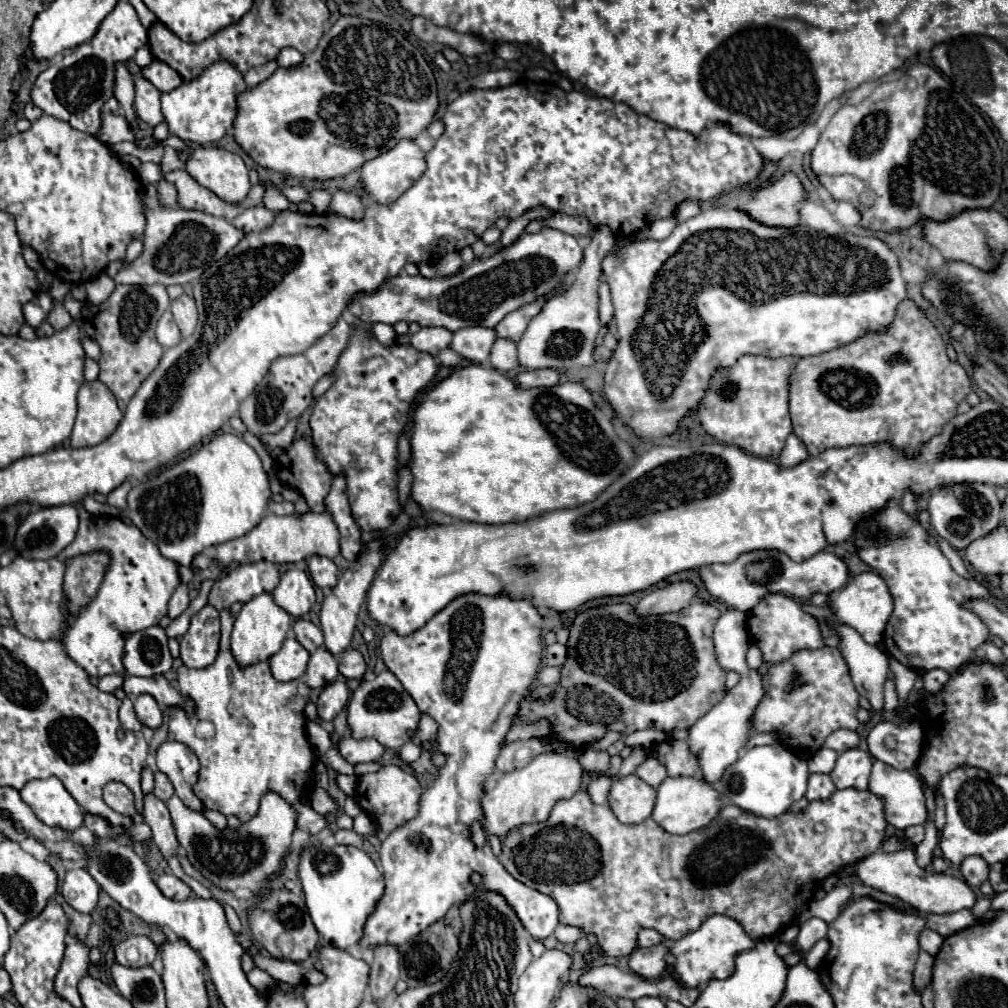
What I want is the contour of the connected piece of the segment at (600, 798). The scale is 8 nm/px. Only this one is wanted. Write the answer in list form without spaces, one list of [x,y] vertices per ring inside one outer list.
[[[600,775],[600,777],[592,779],[592,783],[588,785],[588,793],[590,793],[590,797],[594,799],[594,803],[602,805],[602,803],[606,803],[606,801],[608,801],[610,787],[612,787],[612,781],[610,781],[610,777],[606,777],[606,775]]]

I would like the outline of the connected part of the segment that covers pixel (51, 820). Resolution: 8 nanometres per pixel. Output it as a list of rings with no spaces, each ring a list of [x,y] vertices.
[[[56,777],[28,781],[20,789],[20,797],[48,827],[72,831],[82,825],[84,809],[74,801],[74,797]]]

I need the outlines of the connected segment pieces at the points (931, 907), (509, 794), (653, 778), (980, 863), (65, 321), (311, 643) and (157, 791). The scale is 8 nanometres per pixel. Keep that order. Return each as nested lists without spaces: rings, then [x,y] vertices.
[[[902,849],[898,853],[882,853],[876,851],[874,855],[868,855],[864,859],[858,859],[856,863],[844,865],[838,873],[840,879],[842,877],[858,877],[864,885],[884,891],[888,895],[900,897],[902,901],[906,901],[908,905],[924,911],[924,913],[936,913],[936,915],[950,915],[956,913],[960,909],[970,909],[976,901],[974,891],[960,879],[944,875],[944,873],[928,873],[924,869],[920,869],[916,865],[916,855],[912,849]]]
[[[554,751],[538,755],[524,769],[516,769],[512,773],[502,775],[496,785],[490,787],[482,797],[484,819],[470,825],[470,841],[476,849],[482,849],[486,845],[488,835],[506,839],[506,835],[516,827],[522,827],[526,823],[544,823],[550,817],[550,811],[556,801],[570,799],[580,791],[582,775],[584,771],[578,759]]]
[[[648,757],[648,759],[636,769],[636,775],[638,775],[642,781],[646,781],[648,785],[652,785],[652,787],[658,787],[658,785],[668,777],[666,767],[664,767],[656,757]]]
[[[966,857],[960,865],[960,871],[970,887],[980,887],[988,879],[988,865],[984,859],[978,857]]]
[[[56,303],[54,305],[52,313],[48,315],[48,321],[54,327],[54,331],[62,331],[62,329],[66,329],[66,327],[70,327],[74,323],[74,319],[70,317],[70,313],[64,309],[62,303]]]
[[[296,619],[292,623],[292,629],[296,633],[296,641],[308,651],[314,653],[322,643],[324,643],[324,635],[322,631],[308,619]]]
[[[160,771],[154,773],[154,795],[160,799],[160,801],[168,801],[172,795],[174,795],[174,787],[172,783],[168,781],[168,777]]]

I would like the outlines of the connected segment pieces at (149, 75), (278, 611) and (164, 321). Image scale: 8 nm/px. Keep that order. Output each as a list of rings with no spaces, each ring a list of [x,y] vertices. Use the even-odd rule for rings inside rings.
[[[154,59],[150,65],[142,67],[140,69],[140,75],[144,79],[148,79],[162,93],[172,91],[172,89],[176,89],[182,83],[182,77],[172,67],[168,67],[166,63],[162,63],[158,59]]]
[[[260,593],[260,595],[252,597],[248,603],[242,605],[242,609],[234,621],[234,629],[232,629],[234,657],[238,659],[238,663],[242,667],[270,659],[270,655],[280,651],[288,629],[290,629],[290,615],[274,603],[270,593]]]
[[[166,311],[160,317],[160,321],[156,325],[156,339],[164,347],[174,347],[176,343],[180,343],[182,335],[180,335],[180,329],[178,329],[178,325],[176,325],[176,321],[174,321],[170,311]]]

